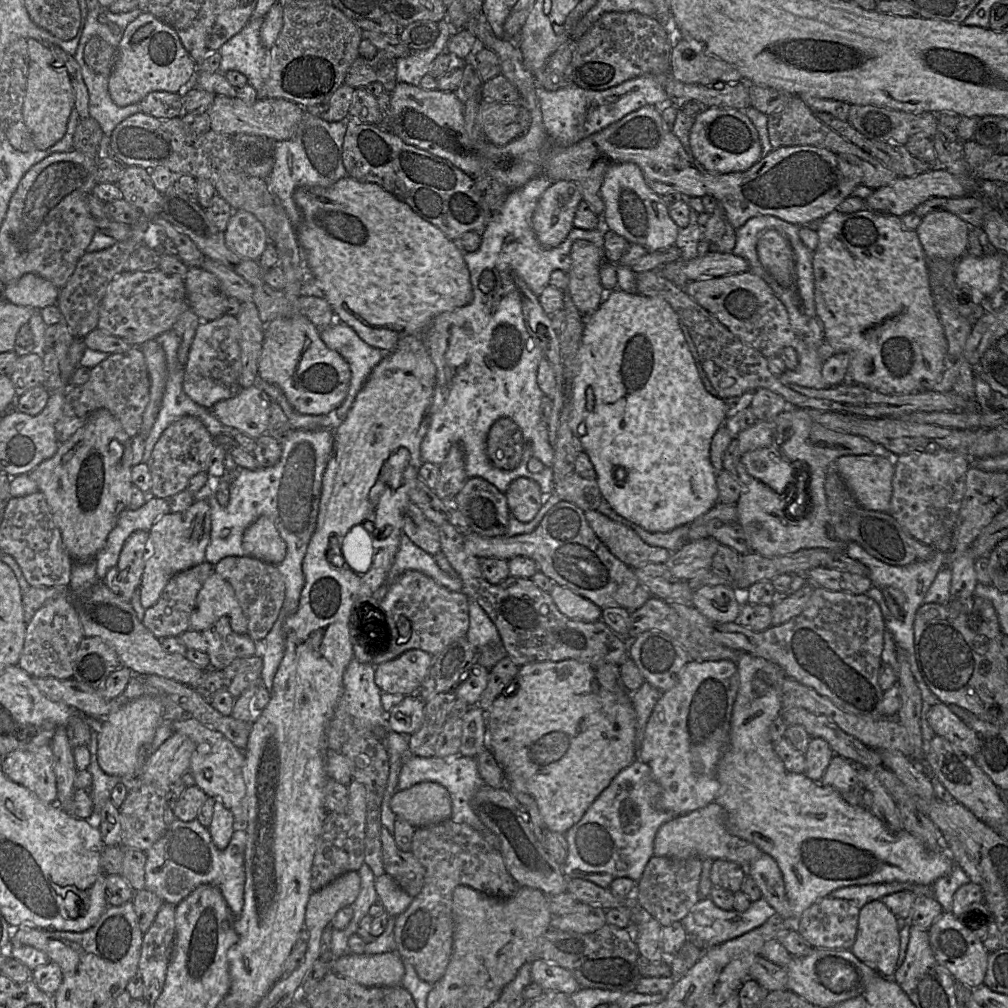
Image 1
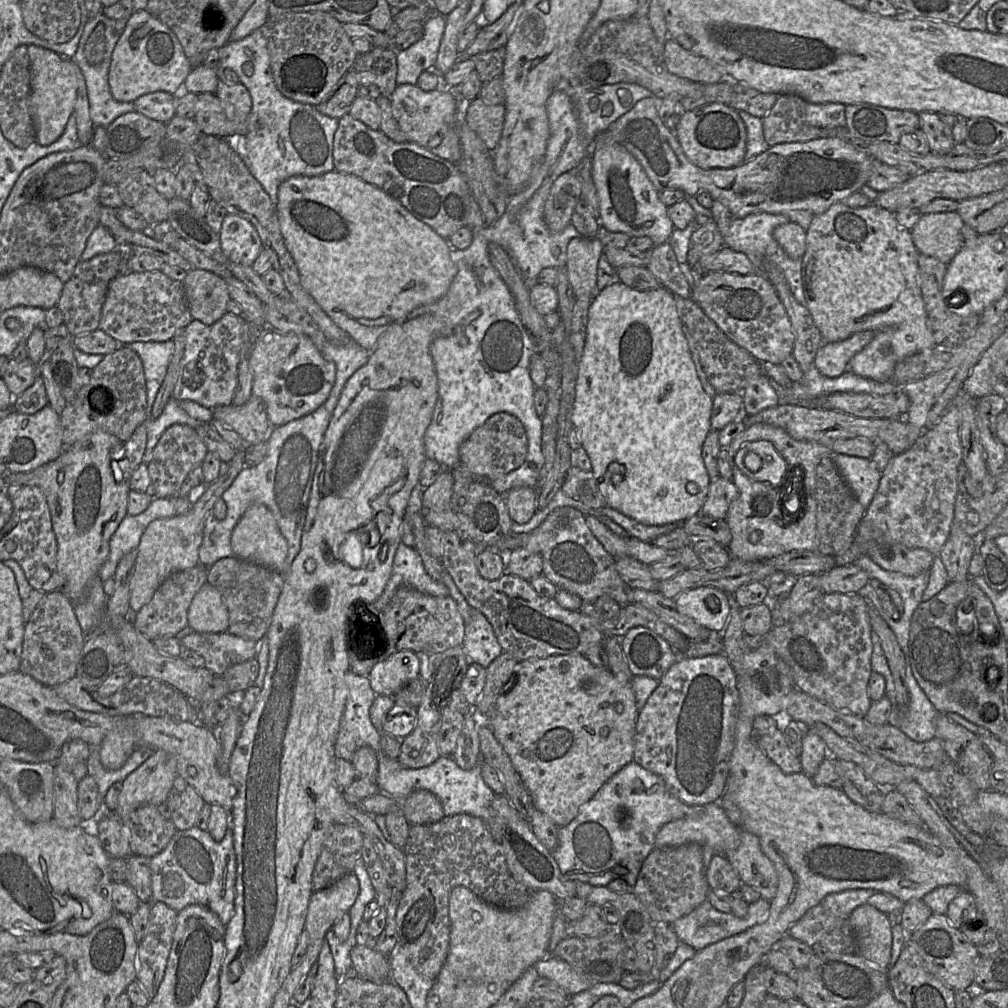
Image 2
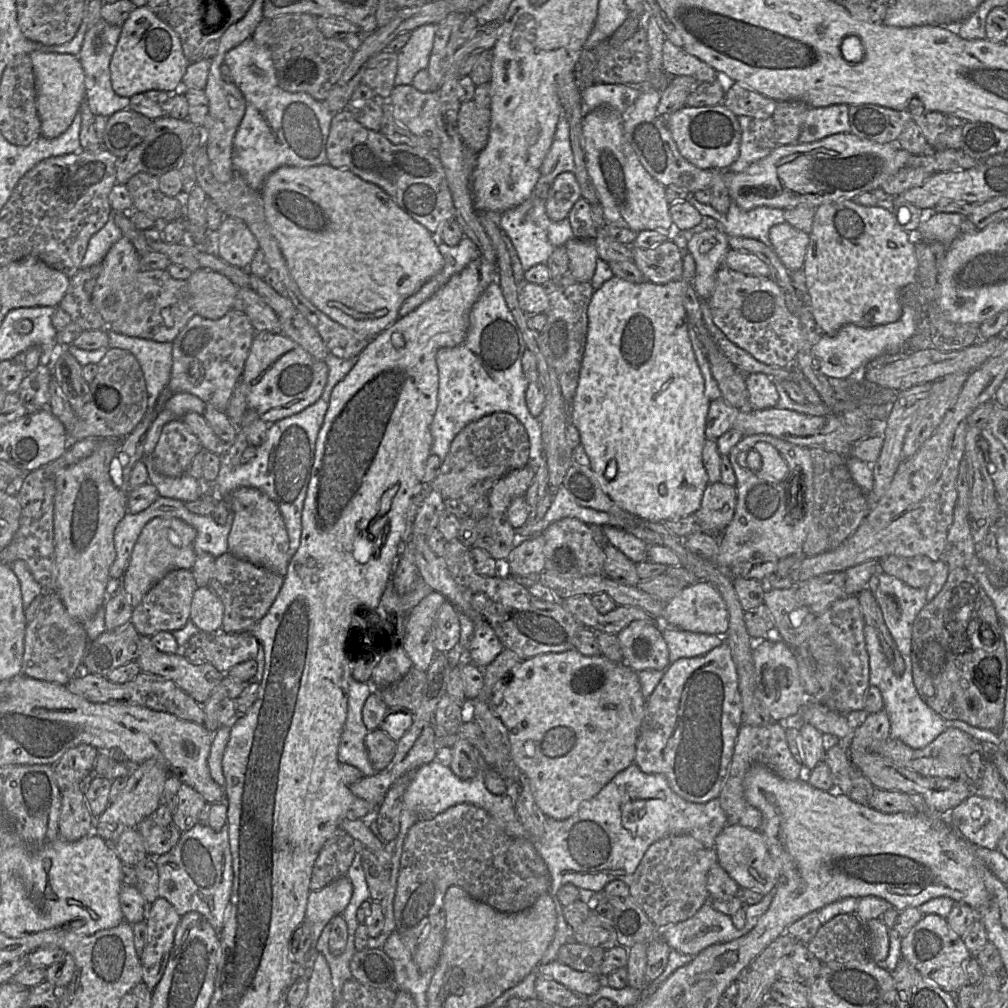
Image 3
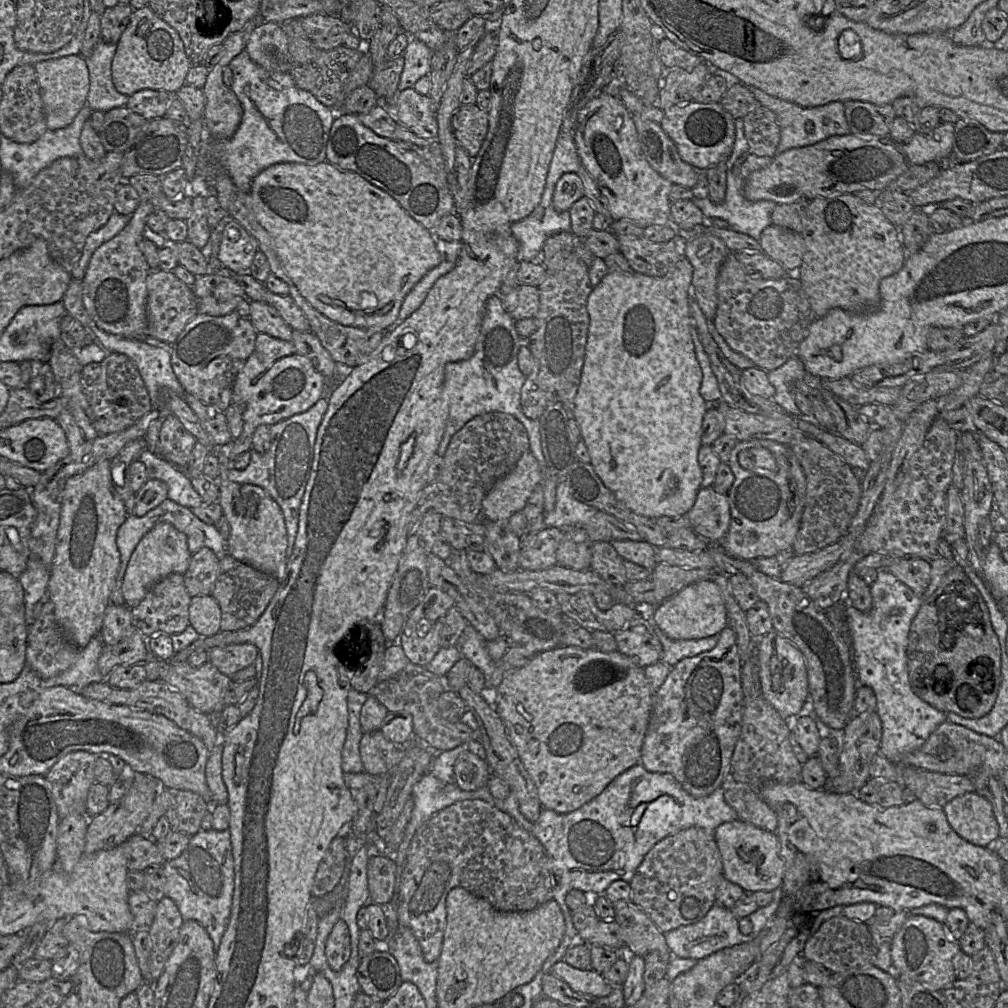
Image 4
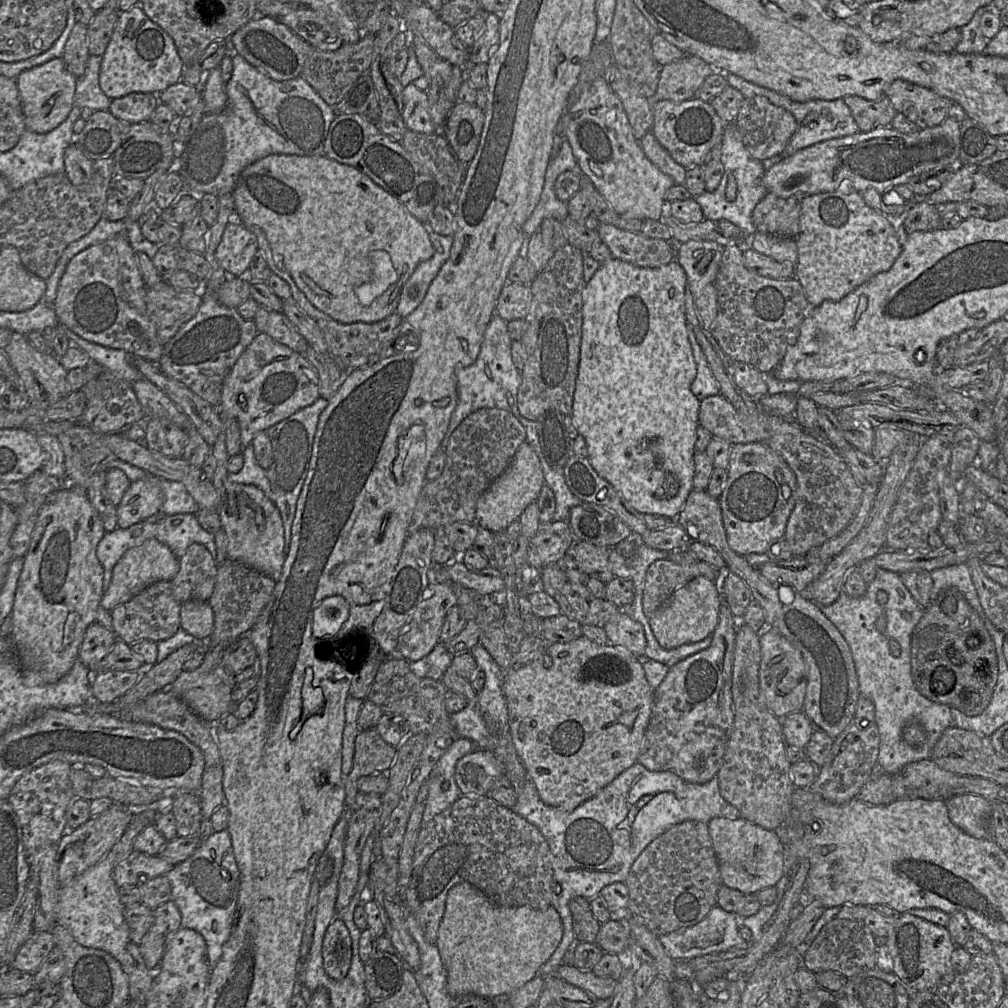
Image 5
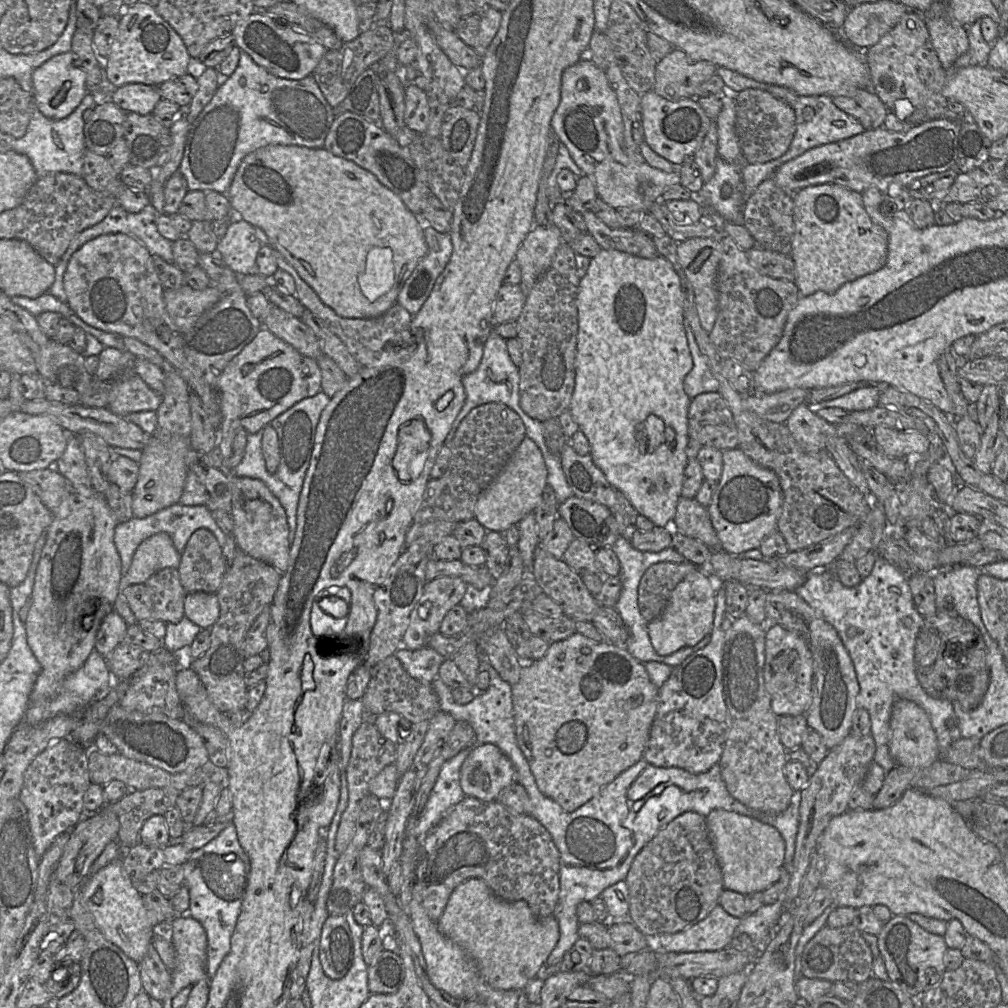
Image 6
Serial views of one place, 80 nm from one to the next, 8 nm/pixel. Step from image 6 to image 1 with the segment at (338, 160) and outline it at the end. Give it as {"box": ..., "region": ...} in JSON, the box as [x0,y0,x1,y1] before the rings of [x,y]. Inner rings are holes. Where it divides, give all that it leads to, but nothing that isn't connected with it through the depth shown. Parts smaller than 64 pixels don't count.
{"box":[293,176,472,354],"region":[[[347,176],[326,188],[299,187],[293,198],[301,213],[296,233],[308,273],[322,291],[335,319],[352,328],[367,345],[389,354],[404,337],[422,338],[423,331],[439,314],[472,302],[465,251],[380,185]]]}

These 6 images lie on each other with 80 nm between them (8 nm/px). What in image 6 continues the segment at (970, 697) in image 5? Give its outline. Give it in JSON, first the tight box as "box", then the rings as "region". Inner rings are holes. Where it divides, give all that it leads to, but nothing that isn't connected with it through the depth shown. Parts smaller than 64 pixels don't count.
{"box":[914,610,990,711],"region":[[[938,610],[937,613],[924,619],[914,649],[916,677],[923,690],[936,699],[958,701],[967,711],[975,709],[987,692],[990,673],[987,666],[987,646],[979,629],[969,620],[954,613],[952,610]]]}

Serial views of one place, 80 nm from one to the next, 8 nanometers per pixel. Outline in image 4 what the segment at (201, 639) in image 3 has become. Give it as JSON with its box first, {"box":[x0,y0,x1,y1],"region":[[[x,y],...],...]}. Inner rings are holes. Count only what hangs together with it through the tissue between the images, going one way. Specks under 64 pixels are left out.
{"box":[208,643,258,677],"region":[[[252,643],[230,644],[208,651],[208,661],[221,673],[231,677],[243,668],[254,664],[258,648]]]}

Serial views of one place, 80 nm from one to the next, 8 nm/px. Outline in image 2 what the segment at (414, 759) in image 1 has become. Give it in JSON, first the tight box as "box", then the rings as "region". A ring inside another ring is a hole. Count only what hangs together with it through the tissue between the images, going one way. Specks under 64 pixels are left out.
{"box":[376,752,503,843],"region":[[[376,752],[378,760],[377,784],[381,792],[394,799],[402,800],[416,790],[427,790],[440,800],[445,816],[469,814],[481,818],[488,827],[492,837],[499,843],[502,841],[503,823],[492,809],[491,804],[496,796],[482,777],[482,765],[485,762],[482,754],[477,764],[469,770],[458,766],[451,756],[440,756],[429,766],[412,769],[401,765],[398,758],[388,761],[382,752]]]}

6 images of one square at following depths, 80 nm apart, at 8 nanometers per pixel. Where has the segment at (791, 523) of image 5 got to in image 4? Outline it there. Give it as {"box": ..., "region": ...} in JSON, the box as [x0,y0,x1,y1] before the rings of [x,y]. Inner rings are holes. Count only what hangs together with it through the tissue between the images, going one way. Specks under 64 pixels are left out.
{"box":[788,438,864,555],"region":[[[805,438],[788,445],[806,478],[806,495],[792,551],[795,555],[813,553],[834,544],[847,535],[858,511],[864,472],[856,471],[839,455],[815,438]]]}

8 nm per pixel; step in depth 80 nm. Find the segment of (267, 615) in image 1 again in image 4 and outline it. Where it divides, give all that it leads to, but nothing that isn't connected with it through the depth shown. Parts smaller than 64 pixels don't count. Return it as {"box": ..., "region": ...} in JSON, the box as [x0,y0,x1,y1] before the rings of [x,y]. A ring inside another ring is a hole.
{"box":[212,553,280,631],"region":[[[226,553],[219,560],[219,572],[212,592],[221,609],[220,631],[236,631],[253,625],[267,608],[279,585],[280,581],[272,575]]]}

